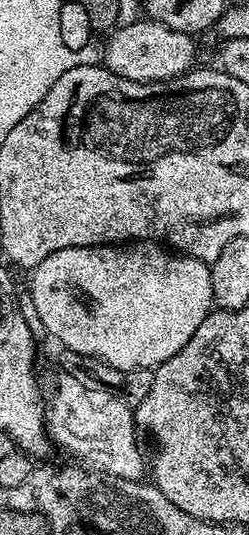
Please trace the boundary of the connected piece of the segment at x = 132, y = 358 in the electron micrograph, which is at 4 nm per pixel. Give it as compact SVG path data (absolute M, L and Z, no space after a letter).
M136 241L130 244L120 245L89 245L88 247L68 247L64 251L56 251L56 255L48 255L44 263L37 265L29 274L30 277L30 301L34 304L34 313L38 321L59 341L62 349L71 349L85 357L95 357L104 365L111 365L113 369L124 371L136 371L137 369L155 370L163 365L192 335L196 335L196 327L204 323L204 319L215 308L212 295L212 275L209 264L195 257L187 257L177 251L171 251L163 247L157 241Z

